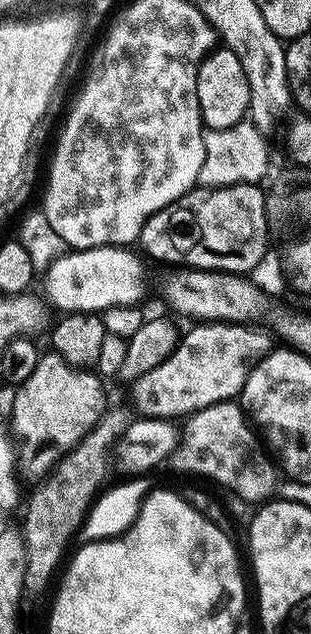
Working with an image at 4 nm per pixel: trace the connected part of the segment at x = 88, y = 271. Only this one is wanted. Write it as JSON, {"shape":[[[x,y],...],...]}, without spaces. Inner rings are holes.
{"shape":[[[114,245],[65,251],[43,274],[43,292],[51,304],[56,304],[65,314],[99,314],[115,305],[136,305],[144,297],[144,265],[132,251],[131,248]]]}

